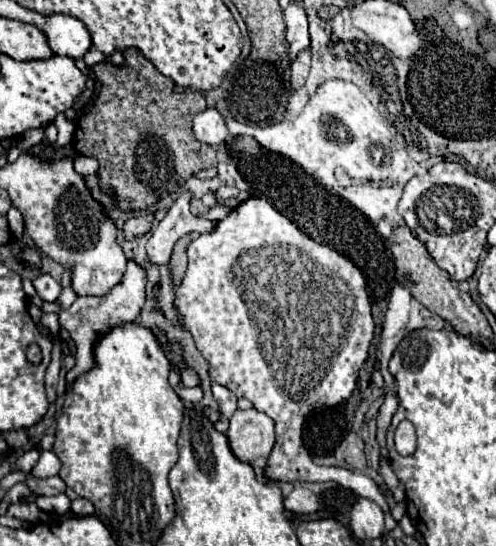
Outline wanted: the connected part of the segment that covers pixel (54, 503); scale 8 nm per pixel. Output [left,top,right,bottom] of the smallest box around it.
[36,494,70,514]

